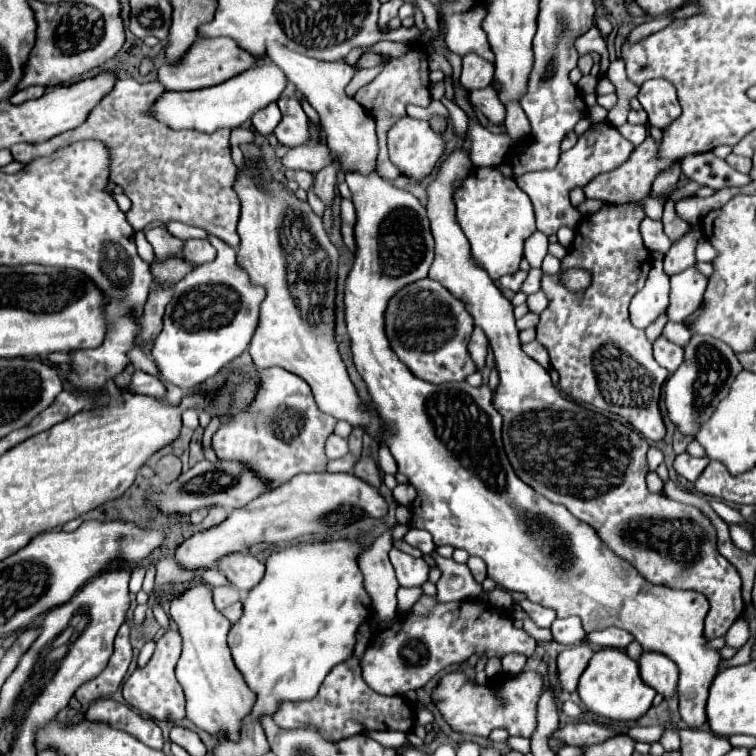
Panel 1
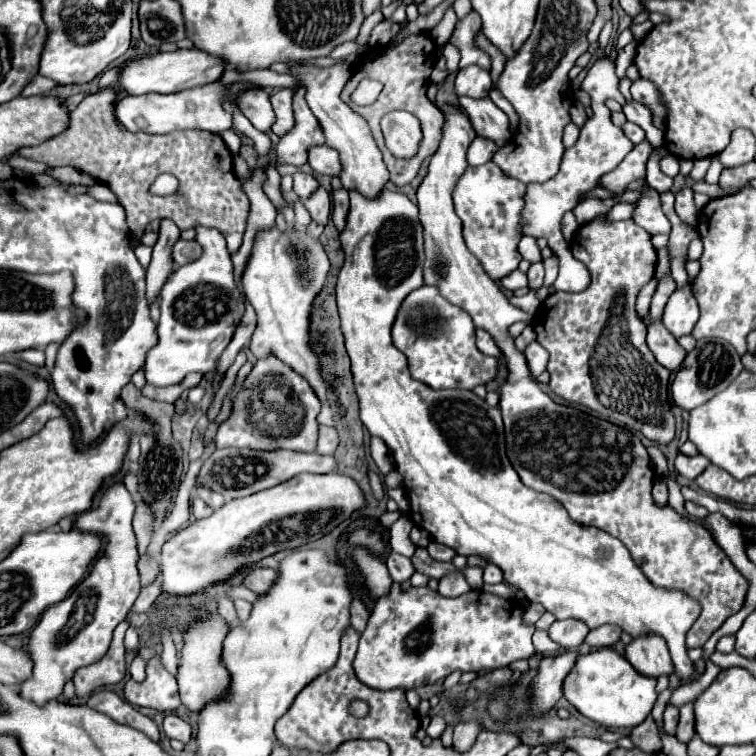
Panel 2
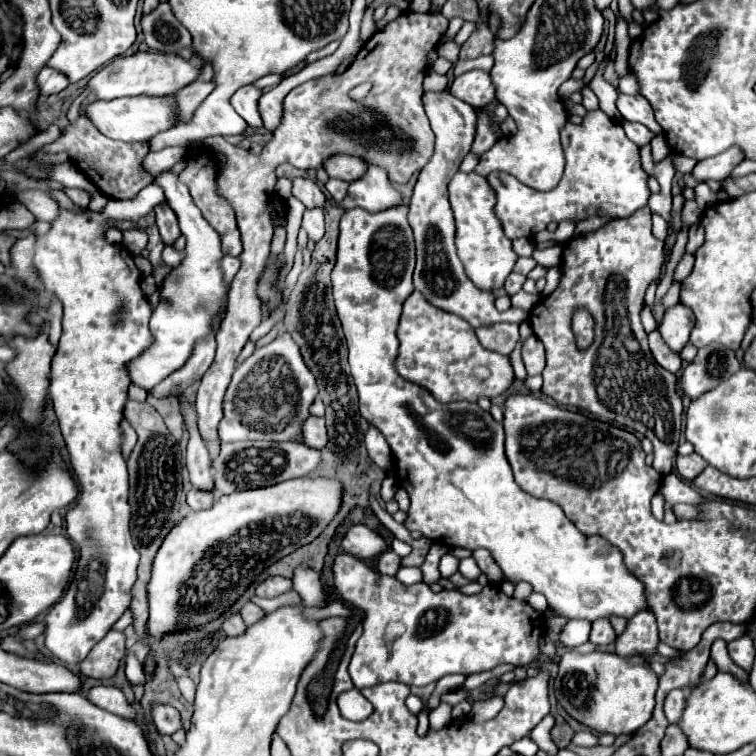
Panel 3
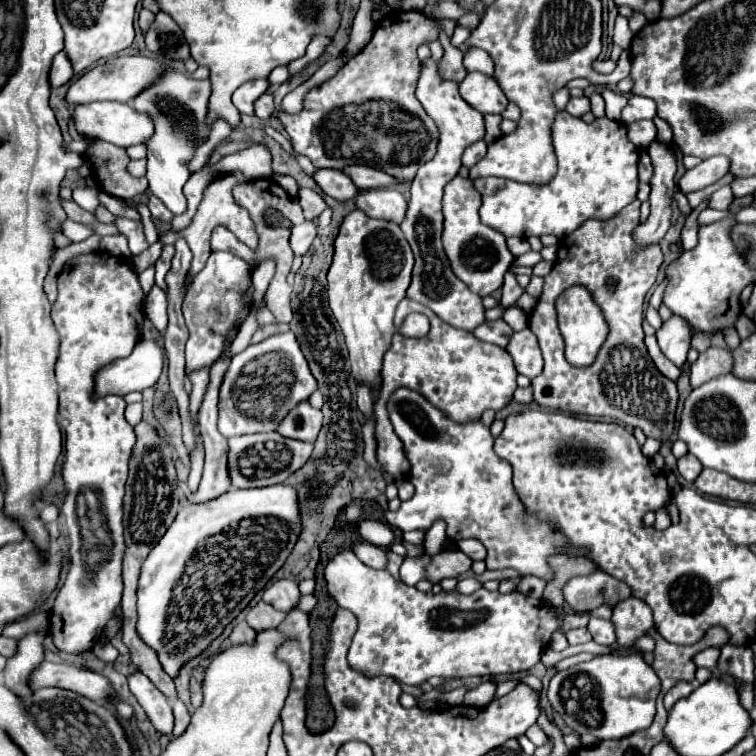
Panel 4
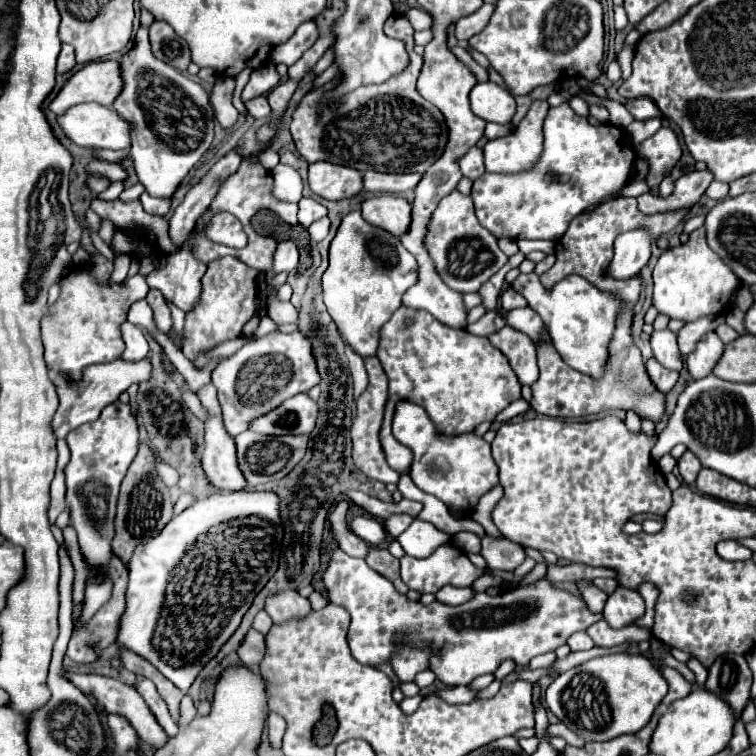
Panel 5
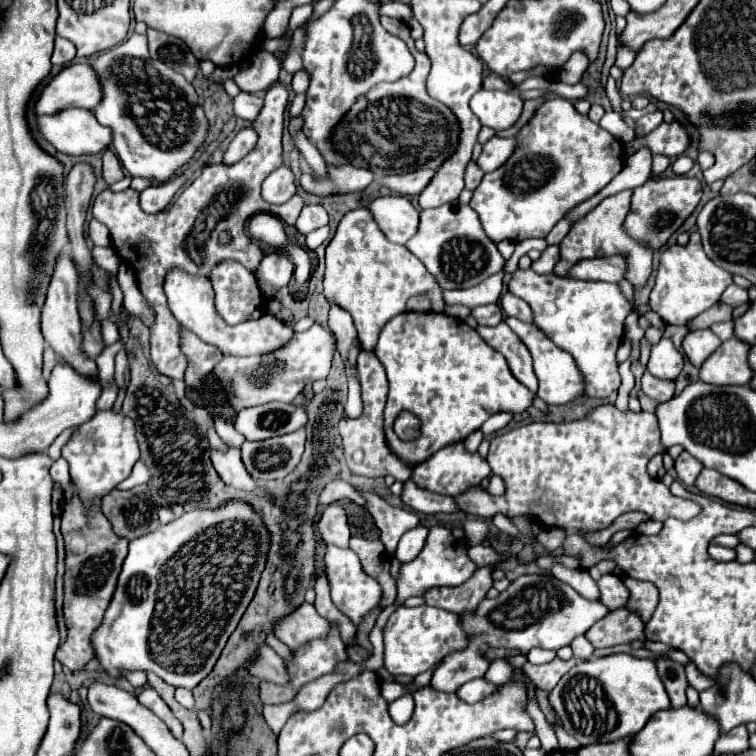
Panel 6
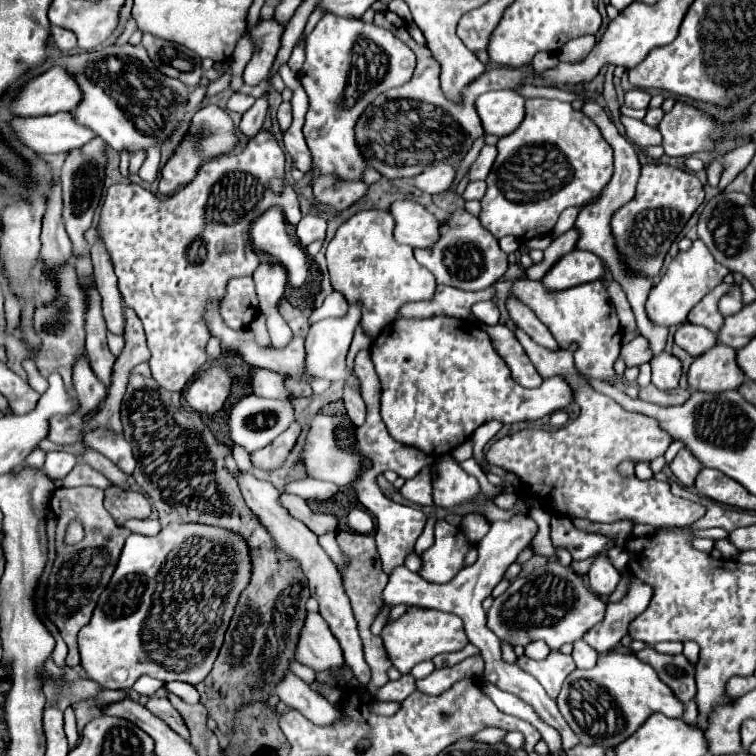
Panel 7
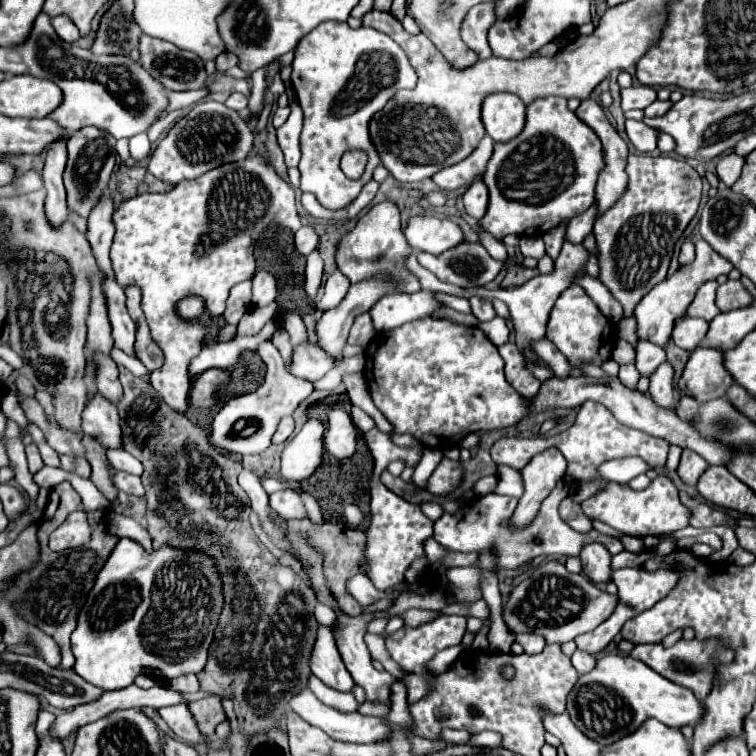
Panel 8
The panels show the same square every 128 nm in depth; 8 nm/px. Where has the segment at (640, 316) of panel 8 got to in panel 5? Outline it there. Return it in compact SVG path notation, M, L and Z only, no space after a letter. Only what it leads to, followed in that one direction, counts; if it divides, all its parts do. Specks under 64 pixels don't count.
M704 228L690 234L690 240L662 252L654 266L654 296L652 304L660 314L690 322L708 314L722 314L728 310L730 294L740 286L736 274L714 254L706 244Z

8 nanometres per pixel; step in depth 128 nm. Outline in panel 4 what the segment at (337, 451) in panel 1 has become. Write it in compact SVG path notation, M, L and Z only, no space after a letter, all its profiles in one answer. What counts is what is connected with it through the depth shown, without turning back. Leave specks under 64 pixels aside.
M308 400L300 402L286 418L278 424L276 432L286 438L296 438L304 442L314 442L322 426L322 412L312 408Z

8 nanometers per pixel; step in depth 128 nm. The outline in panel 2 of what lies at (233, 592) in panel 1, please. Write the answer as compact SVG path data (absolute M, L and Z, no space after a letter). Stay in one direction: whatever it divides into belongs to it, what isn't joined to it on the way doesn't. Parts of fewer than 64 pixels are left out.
M222 598L222 600L220 600L220 604L218 604L218 614L226 620L226 624L228 624L228 626L238 624L238 614L236 614L236 608L234 608L232 600Z

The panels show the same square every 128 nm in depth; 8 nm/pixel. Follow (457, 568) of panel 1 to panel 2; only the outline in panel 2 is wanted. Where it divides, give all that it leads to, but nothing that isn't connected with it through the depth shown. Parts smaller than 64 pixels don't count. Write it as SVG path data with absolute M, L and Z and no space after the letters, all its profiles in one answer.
M462 572L448 574L446 578L442 578L442 582L440 582L440 586L438 586L438 592L440 592L442 596L448 596L448 598L462 596L462 594L466 594L468 590L472 590L472 588L464 582Z

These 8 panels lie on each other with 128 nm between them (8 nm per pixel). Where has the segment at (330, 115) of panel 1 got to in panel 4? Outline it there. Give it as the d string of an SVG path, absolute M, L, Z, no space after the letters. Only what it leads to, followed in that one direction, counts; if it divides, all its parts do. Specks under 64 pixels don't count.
M394 188L360 192L360 196L356 198L356 206L362 212L366 212L370 218L390 220L390 222L398 222L398 224L404 220L404 214L408 210L404 196Z

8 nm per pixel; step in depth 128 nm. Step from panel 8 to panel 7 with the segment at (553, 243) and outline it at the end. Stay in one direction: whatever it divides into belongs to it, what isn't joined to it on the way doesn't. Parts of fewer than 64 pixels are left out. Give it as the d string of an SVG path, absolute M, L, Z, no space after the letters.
M570 208L570 210L564 210L564 212L560 214L560 220L558 220L558 224L554 226L554 230L552 230L552 234L550 234L550 238L554 240L556 236L560 236L560 234L564 234L566 230L570 230L570 228L574 226L574 220L576 220L576 216L578 216L578 212L580 212L580 208Z

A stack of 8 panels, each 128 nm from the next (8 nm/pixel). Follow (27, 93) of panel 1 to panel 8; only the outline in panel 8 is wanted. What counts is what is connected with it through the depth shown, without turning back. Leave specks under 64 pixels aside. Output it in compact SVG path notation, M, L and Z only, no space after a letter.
M60 14L60 18L52 18L52 26L54 26L56 34L70 44L80 38L78 28L74 26L74 22L70 22L70 18L66 18L66 14Z

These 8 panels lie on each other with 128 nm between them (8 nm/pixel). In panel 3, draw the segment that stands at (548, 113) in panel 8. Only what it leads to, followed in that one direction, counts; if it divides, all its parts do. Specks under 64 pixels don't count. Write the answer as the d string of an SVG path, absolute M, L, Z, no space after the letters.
M588 112L582 124L566 124L560 130L562 148L566 154L564 176L554 190L540 192L506 172L488 174L490 188L496 192L494 214L500 218L504 234L514 240L520 236L532 238L544 230L550 222L582 222L590 216L626 218L634 210L646 206L650 190L646 186L648 174L640 166L640 152L630 142L618 122L608 118L604 112Z

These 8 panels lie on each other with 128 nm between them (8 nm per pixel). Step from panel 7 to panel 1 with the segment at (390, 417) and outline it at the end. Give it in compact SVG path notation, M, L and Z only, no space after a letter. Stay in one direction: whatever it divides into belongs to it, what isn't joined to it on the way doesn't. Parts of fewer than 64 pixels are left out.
M424 278L404 286L386 310L386 336L396 356L410 372L426 382L464 382L478 368L468 352L468 338L474 330L472 316L442 284Z

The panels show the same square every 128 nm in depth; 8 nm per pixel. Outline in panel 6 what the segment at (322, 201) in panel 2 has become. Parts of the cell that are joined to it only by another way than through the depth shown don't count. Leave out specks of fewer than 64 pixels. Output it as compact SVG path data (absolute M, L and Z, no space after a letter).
M276 252L276 254L264 256L264 260L260 262L260 266L256 270L256 278L260 282L266 282L272 288L280 290L280 288L288 286L290 278L292 278L292 270L294 270L294 266L292 266L290 258L286 254Z

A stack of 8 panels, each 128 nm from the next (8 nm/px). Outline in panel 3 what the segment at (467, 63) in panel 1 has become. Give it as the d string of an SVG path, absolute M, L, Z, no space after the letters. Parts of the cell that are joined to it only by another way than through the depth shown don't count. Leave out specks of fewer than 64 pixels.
M470 70L458 76L452 82L450 92L474 108L486 108L496 100L496 86L492 84L490 74L482 70Z

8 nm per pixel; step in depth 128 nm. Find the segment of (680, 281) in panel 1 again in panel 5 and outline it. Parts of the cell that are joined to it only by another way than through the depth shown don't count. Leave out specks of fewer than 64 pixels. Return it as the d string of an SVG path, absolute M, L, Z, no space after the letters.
M670 330L654 332L652 338L650 338L650 344L652 344L654 358L662 366L666 366L668 370L676 370L676 372L682 370L682 354L678 350L676 334L674 332L670 332Z

